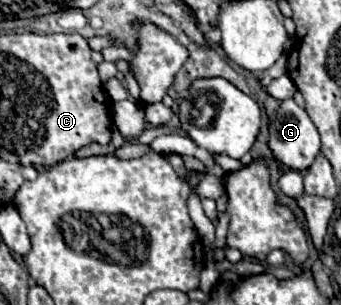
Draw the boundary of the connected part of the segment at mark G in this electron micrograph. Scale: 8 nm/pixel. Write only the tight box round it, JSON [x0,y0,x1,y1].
[269,99,321,171]

